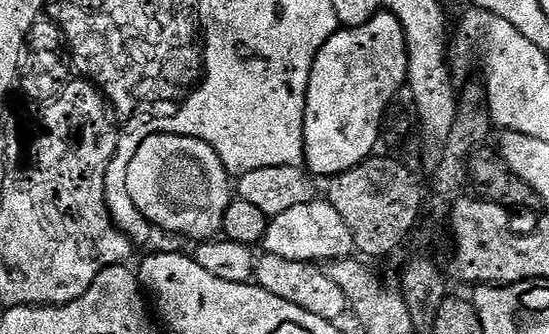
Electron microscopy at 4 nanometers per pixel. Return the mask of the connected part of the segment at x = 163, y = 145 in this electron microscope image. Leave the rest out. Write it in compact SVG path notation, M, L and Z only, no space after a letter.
M157 132L153 136L142 139L137 152L133 152L133 160L129 160L129 168L127 169L127 191L132 207L139 210L141 216L145 216L152 227L160 226L161 229L168 230L171 234L180 234L183 238L211 240L223 229L223 213L227 205L233 200L233 178L221 164L217 152L213 152L213 148L209 144L205 144L205 140L197 140L180 134L160 134Z

